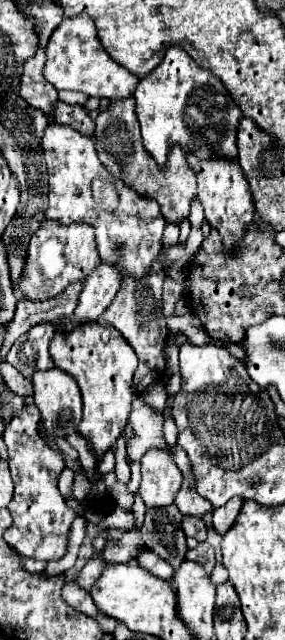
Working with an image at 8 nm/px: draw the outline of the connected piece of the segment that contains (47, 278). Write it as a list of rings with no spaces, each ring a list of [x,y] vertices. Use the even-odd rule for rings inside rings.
[[[46,218],[30,238],[22,276],[16,282],[16,288],[26,300],[48,300],[58,296],[68,284],[86,278],[98,264],[100,256],[96,252],[92,226],[86,226],[86,222],[62,226],[60,222]]]

